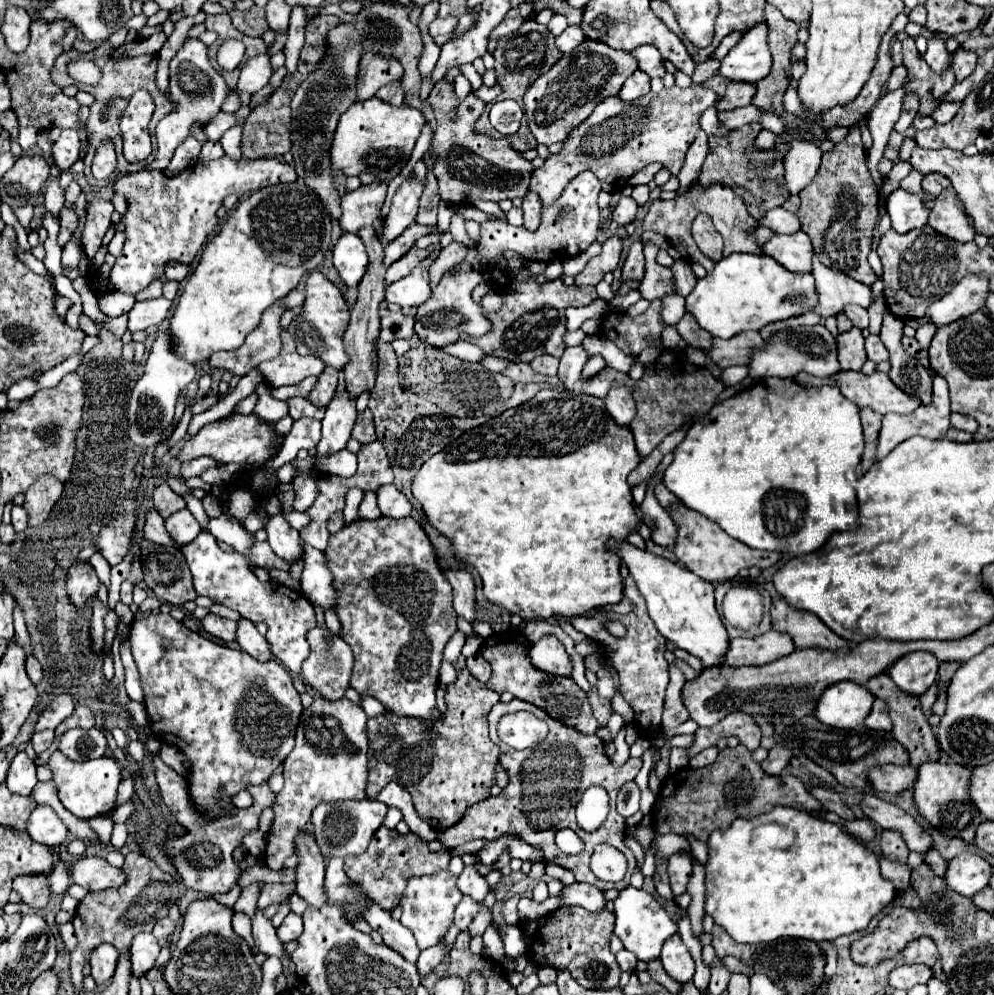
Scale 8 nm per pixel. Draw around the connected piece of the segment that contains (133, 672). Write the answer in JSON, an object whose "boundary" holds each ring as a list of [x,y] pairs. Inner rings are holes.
{"boundary":[[[122,641],[122,645],[120,645],[120,657],[122,657],[124,669],[126,669],[126,683],[124,683],[124,687],[126,687],[128,697],[138,701],[138,703],[144,703],[144,692],[142,687],[140,687],[140,675],[138,675],[138,669],[134,665],[128,641]]]}

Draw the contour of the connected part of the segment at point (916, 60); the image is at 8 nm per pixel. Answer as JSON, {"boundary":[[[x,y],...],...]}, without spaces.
{"boundary":[[[904,39],[904,63],[908,73],[914,75],[914,81],[908,85],[908,91],[916,91],[920,95],[920,115],[930,115],[932,107],[938,105],[936,99],[954,87],[954,73],[948,69],[946,73],[934,73],[928,63],[916,53],[914,39]]]}

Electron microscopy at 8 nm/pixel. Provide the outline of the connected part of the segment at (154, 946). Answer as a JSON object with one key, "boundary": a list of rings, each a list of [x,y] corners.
{"boundary":[[[140,933],[132,941],[132,973],[134,977],[146,975],[150,969],[154,969],[156,959],[160,953],[160,945],[152,933]]]}

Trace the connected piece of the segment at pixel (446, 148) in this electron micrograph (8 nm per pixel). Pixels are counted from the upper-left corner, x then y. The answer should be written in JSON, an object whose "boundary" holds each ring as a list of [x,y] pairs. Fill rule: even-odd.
{"boundary":[[[440,79],[432,93],[430,93],[430,105],[434,109],[438,129],[432,139],[432,147],[438,153],[438,161],[434,163],[432,171],[438,179],[440,197],[450,203],[468,203],[472,205],[476,199],[512,199],[512,197],[524,197],[528,193],[528,183],[534,171],[534,165],[520,157],[506,139],[490,139],[484,135],[472,133],[472,125],[480,117],[480,113],[486,109],[486,103],[474,97],[472,93],[460,103],[454,87]],[[456,109],[456,121],[452,121],[452,111]]]}

